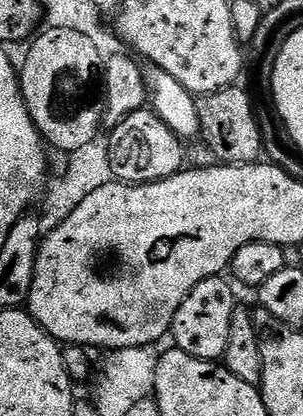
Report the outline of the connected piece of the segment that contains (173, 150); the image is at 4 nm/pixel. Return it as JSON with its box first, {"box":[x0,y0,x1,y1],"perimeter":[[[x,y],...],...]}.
{"box":[108,109,186,183],"perimeter":[[[152,109],[134,111],[108,135],[108,161],[113,178],[120,183],[155,183],[183,170],[186,151],[183,140]]]}

